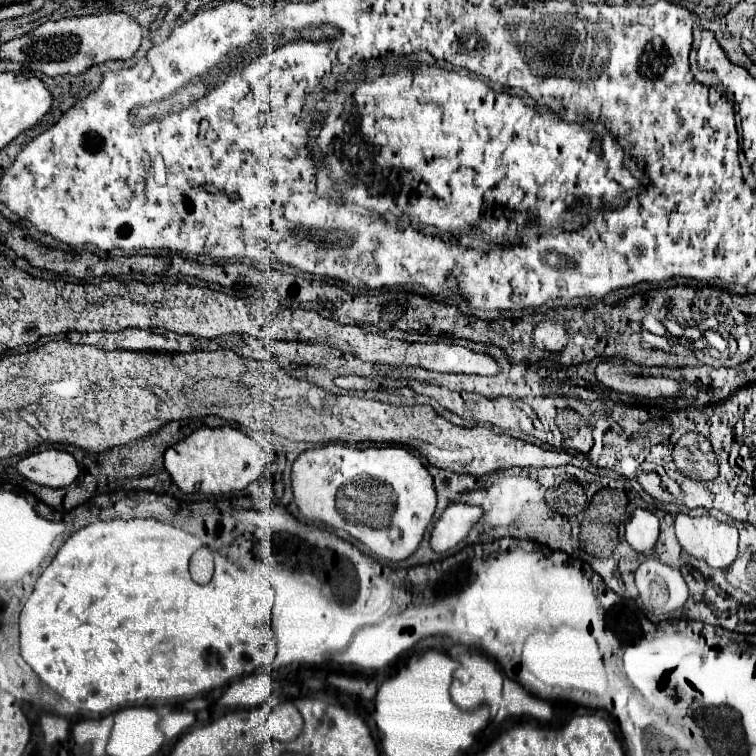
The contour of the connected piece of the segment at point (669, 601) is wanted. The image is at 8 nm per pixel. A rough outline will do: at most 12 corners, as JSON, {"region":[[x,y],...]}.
{"region":[[652,558],[636,588],[650,618],[680,610],[682,574]]}

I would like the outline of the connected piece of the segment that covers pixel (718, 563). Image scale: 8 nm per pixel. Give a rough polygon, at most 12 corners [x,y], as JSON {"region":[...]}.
{"region":[[678,514],[682,550],[712,568],[738,556],[738,530],[712,516]]}

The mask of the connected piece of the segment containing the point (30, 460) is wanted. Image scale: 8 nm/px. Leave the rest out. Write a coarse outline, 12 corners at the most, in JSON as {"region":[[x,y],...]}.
{"region":[[44,450],[16,470],[46,488],[70,486],[80,474],[74,456]]}

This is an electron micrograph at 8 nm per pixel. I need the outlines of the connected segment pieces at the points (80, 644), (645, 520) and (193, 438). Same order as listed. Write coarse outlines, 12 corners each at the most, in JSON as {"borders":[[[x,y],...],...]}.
{"borders":[[[160,520],[72,534],[20,656],[74,708],[276,658],[274,590]],[[636,508],[626,520],[626,542],[636,554],[656,544],[658,518]],[[200,428],[164,454],[186,494],[242,492],[264,450],[236,428]]]}

